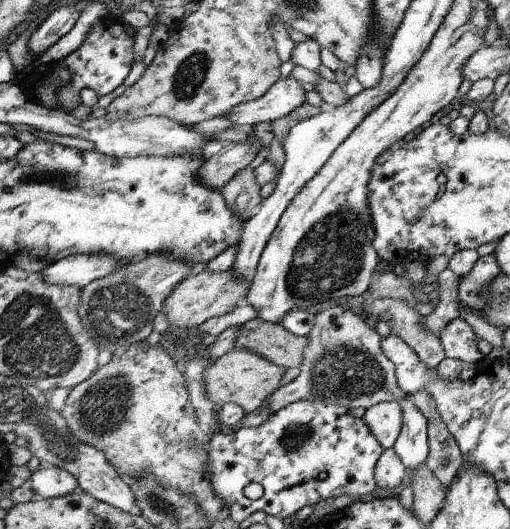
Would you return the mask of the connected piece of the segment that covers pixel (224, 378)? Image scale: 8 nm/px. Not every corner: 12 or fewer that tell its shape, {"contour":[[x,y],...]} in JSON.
{"contour":[[234,348],[205,372],[207,399],[261,407],[284,373]]}

